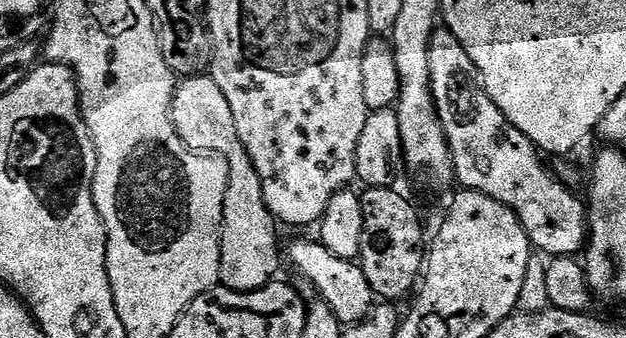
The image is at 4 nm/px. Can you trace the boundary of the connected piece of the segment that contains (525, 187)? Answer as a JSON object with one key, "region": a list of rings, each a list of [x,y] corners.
{"region":[[[437,28],[430,40],[430,82],[432,99],[436,105],[436,115],[444,129],[444,135],[452,157],[452,173],[457,183],[466,190],[482,192],[490,196],[490,200],[498,200],[498,204],[506,204],[518,216],[526,236],[533,247],[541,255],[552,258],[571,258],[585,249],[588,240],[588,211],[583,197],[580,198],[569,187],[544,167],[545,159],[536,145],[524,135],[494,104],[494,100],[475,81],[467,82],[468,74],[476,74],[476,65],[470,56],[466,56],[466,48],[458,44],[458,36],[447,28]]]}

